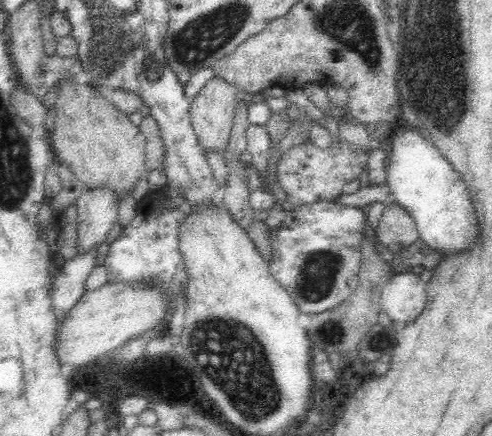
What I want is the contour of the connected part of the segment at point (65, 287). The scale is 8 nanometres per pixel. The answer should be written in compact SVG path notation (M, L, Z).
M98 248L87 254L78 253L59 267L52 290L53 313L57 316L58 324L85 293L85 281L96 267Z

